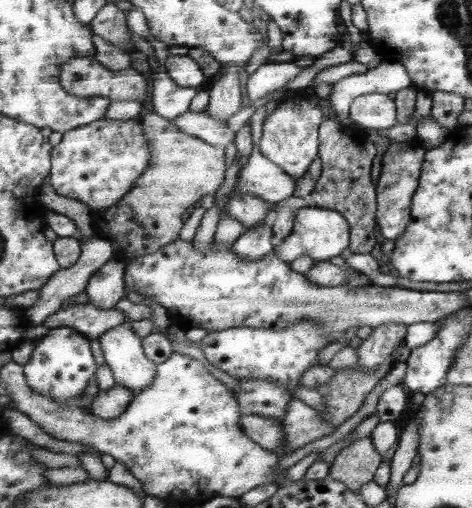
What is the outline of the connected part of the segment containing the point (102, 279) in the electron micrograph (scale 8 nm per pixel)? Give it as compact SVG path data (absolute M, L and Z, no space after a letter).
M108 259L102 266L92 272L83 291L90 304L98 309L109 310L124 298L123 260Z

